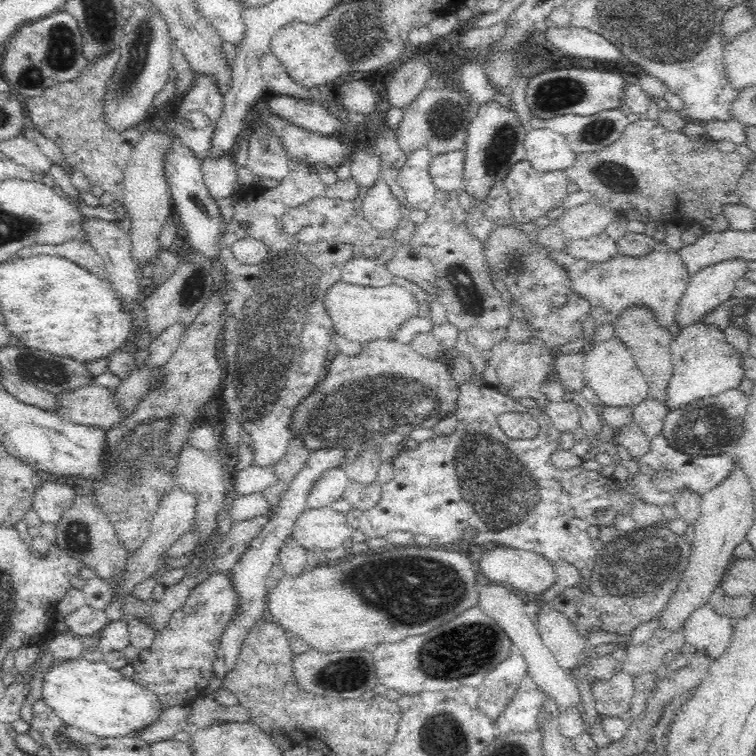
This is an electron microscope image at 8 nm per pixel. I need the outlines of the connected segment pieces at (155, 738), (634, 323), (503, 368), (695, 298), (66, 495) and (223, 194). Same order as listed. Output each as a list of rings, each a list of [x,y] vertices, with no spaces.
[[[186,702],[163,708],[158,720],[139,730],[137,736],[144,739],[149,745],[172,739],[178,731],[190,729],[187,721],[190,711],[191,703]]]
[[[630,306],[615,320],[615,336],[624,342],[635,358],[637,368],[642,371],[649,386],[649,396],[665,404],[673,362],[671,344],[674,336],[656,322],[653,313],[644,306]]]
[[[532,336],[528,339],[528,342],[518,342],[512,338],[503,338],[498,344],[494,344],[491,351],[487,353],[487,359],[488,363],[492,364],[497,372],[499,384],[502,384],[508,390],[508,396],[514,399],[537,399],[542,395],[541,382],[546,379],[549,373],[552,373],[554,355],[555,350],[552,347],[549,347],[541,338]]]
[[[734,257],[730,260],[720,261],[718,264],[701,268],[695,272],[688,280],[688,288],[684,292],[684,296],[680,299],[678,315],[676,316],[676,324],[681,327],[695,325],[701,322],[701,318],[714,312],[720,304],[728,305],[734,300],[733,290],[736,281],[742,278],[748,272],[748,264],[740,257]]]
[[[44,477],[44,481],[35,488],[31,509],[44,522],[57,525],[62,514],[70,508],[77,492],[66,484],[58,484],[53,478]]]
[[[224,154],[214,160],[204,159],[201,166],[203,172],[203,181],[212,198],[220,200],[232,195],[234,186],[236,186],[237,163],[234,154]]]

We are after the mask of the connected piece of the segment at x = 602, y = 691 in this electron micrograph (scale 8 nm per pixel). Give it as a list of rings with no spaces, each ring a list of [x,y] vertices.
[[[620,667],[609,679],[594,679],[590,683],[597,712],[625,718],[636,690],[632,675]]]

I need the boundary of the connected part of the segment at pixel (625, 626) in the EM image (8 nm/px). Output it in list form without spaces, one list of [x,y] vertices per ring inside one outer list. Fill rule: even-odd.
[[[663,523],[623,534],[622,537],[603,545],[599,550],[588,586],[586,588],[581,588],[579,585],[578,588],[575,585],[566,587],[552,598],[552,606],[576,625],[586,641],[588,641],[587,635],[596,630],[620,637],[630,635],[634,629],[656,618],[667,607],[669,598],[677,589],[681,574],[686,570],[692,554],[692,545],[688,545],[686,540],[685,536],[674,534]]]

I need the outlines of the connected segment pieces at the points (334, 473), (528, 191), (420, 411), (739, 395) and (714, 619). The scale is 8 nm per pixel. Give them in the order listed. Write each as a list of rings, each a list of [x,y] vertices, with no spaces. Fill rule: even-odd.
[[[331,468],[318,480],[308,494],[308,509],[320,509],[337,504],[336,501],[343,499],[349,478],[343,468]]]
[[[528,160],[514,164],[501,185],[510,195],[511,215],[516,225],[532,222],[534,216],[544,216],[548,210],[560,206],[560,202],[568,196],[568,180],[564,171],[540,172]]]
[[[376,339],[371,340],[369,343],[363,345],[363,350],[360,354],[355,356],[347,356],[342,353],[334,355],[334,358],[329,360],[327,369],[323,379],[317,383],[314,390],[308,396],[304,397],[297,405],[291,416],[290,430],[295,436],[299,436],[303,440],[304,446],[308,449],[318,450],[318,448],[355,448],[360,447],[362,444],[372,444],[372,440],[377,441],[382,438],[382,435],[390,432],[395,432],[403,437],[407,437],[410,432],[416,427],[429,426],[432,423],[439,421],[446,415],[452,415],[455,412],[455,402],[457,401],[457,390],[459,385],[454,380],[454,377],[449,371],[449,367],[445,364],[440,364],[436,360],[422,356],[420,353],[415,351],[411,345],[404,344],[400,341],[382,340]]]
[[[739,390],[693,400],[680,408],[671,408],[667,412],[661,433],[674,449],[692,453],[692,456],[712,456],[724,452],[733,454],[737,440],[740,440],[748,405],[749,396]]]
[[[706,603],[690,614],[681,634],[696,650],[704,651],[710,660],[714,660],[732,644],[734,628],[730,618],[718,615]]]

